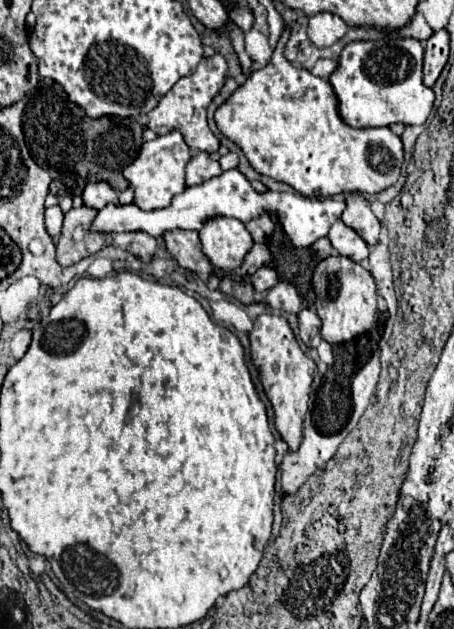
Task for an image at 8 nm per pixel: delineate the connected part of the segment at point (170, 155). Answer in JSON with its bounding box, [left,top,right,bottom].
[124,130,190,210]

